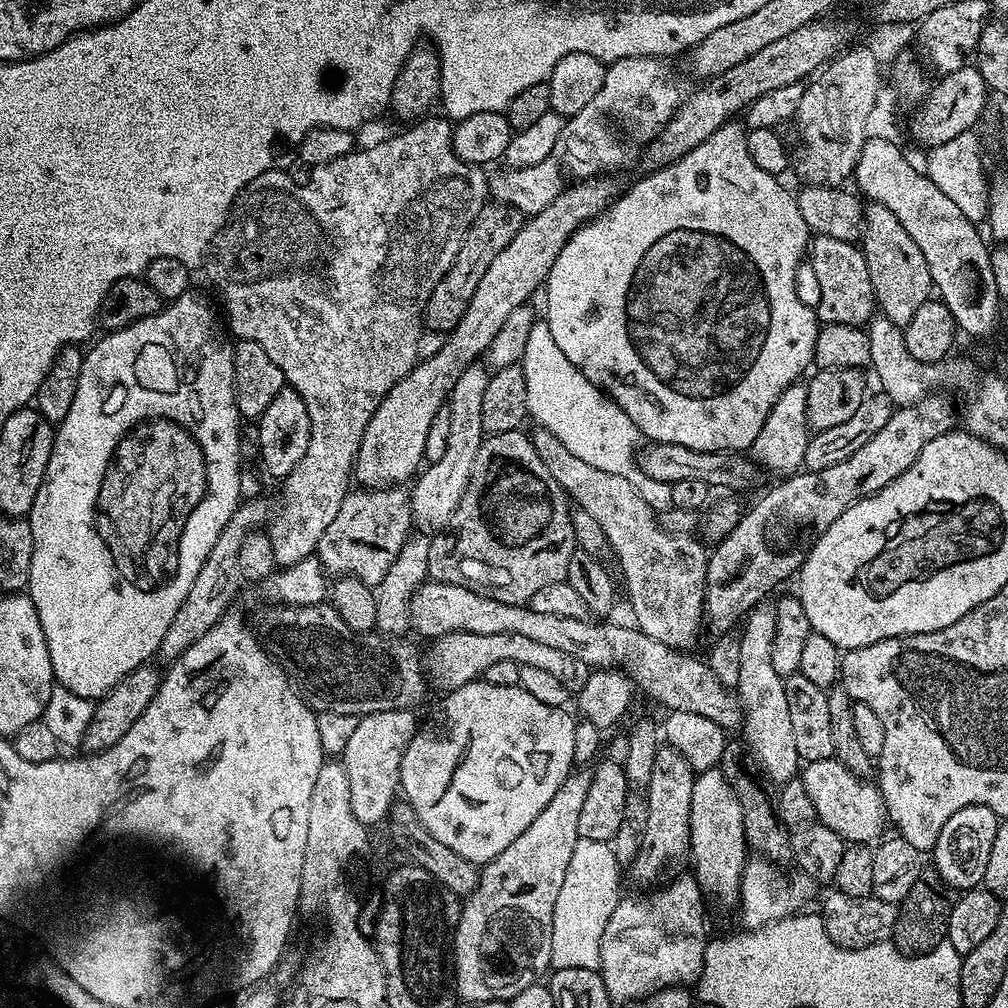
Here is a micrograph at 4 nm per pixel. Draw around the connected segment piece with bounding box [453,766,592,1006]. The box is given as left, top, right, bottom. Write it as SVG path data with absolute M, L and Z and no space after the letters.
M580 766L569 772L568 777L562 782L558 794L554 794L554 798L550 798L546 810L542 810L542 814L538 814L538 818L534 818L534 822L530 822L530 826L526 826L526 830L522 830L522 834L518 834L518 838L514 838L514 841L506 846L502 854L496 855L488 864L483 865L478 886L471 895L465 897L461 905L459 924L456 927L456 934L453 940L454 983L456 985L457 997L461 1001L469 1000L469 1005L472 1006L475 1006L478 1002L490 1002L491 1000L503 1000L507 1002L515 998L524 988L537 983L542 978L540 976L545 971L545 974L549 971L553 950L554 902L558 900L558 893L562 890L563 879L566 878L567 867L570 866L570 854L577 842L580 841L578 814L582 814L582 805L586 803L586 794L590 790L591 777L592 768L588 766Z

